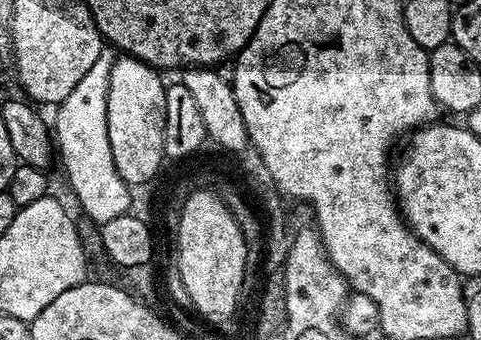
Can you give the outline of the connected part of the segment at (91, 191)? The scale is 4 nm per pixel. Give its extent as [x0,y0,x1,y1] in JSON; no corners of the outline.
[54,48,130,225]

